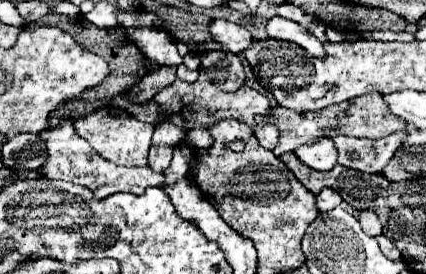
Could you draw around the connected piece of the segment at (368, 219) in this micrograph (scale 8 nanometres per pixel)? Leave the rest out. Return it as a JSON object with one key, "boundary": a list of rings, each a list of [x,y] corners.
{"boundary":[[[369,209],[367,211],[359,211],[359,223],[361,223],[361,227],[363,227],[363,231],[367,235],[377,237],[377,235],[383,233],[383,225],[381,225],[379,217],[375,215],[375,211],[369,211]]]}

